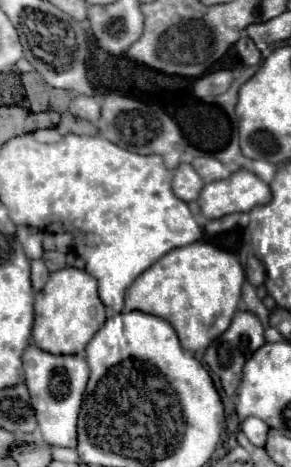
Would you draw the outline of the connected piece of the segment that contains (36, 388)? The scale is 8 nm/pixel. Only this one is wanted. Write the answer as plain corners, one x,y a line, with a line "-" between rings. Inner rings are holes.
30,342
22,354
26,386
32,394
38,428
46,442
54,446
76,448
76,420
88,382
88,362
82,354
50,354

